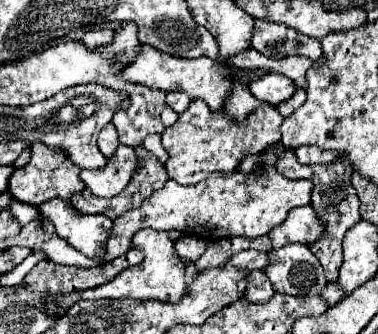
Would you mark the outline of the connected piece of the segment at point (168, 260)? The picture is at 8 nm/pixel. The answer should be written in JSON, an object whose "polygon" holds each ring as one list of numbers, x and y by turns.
{"polygon":[[139,230,135,234,133,240,135,248,141,248,145,252,145,260,139,266,131,266,127,270,123,270,121,274,117,274,111,282,91,288,91,290,83,290,83,292,73,292,73,294,49,294,47,298,43,298,45,302,45,310,51,316,59,316,61,312,69,310,69,306,77,304,79,300,97,300,97,298,135,298,135,300,145,300,145,298,157,298,161,302,179,302,181,296,187,294,187,284,197,276,197,268,193,262,185,262,177,256,177,252,171,248,171,238,167,232,159,232,159,230]]}

